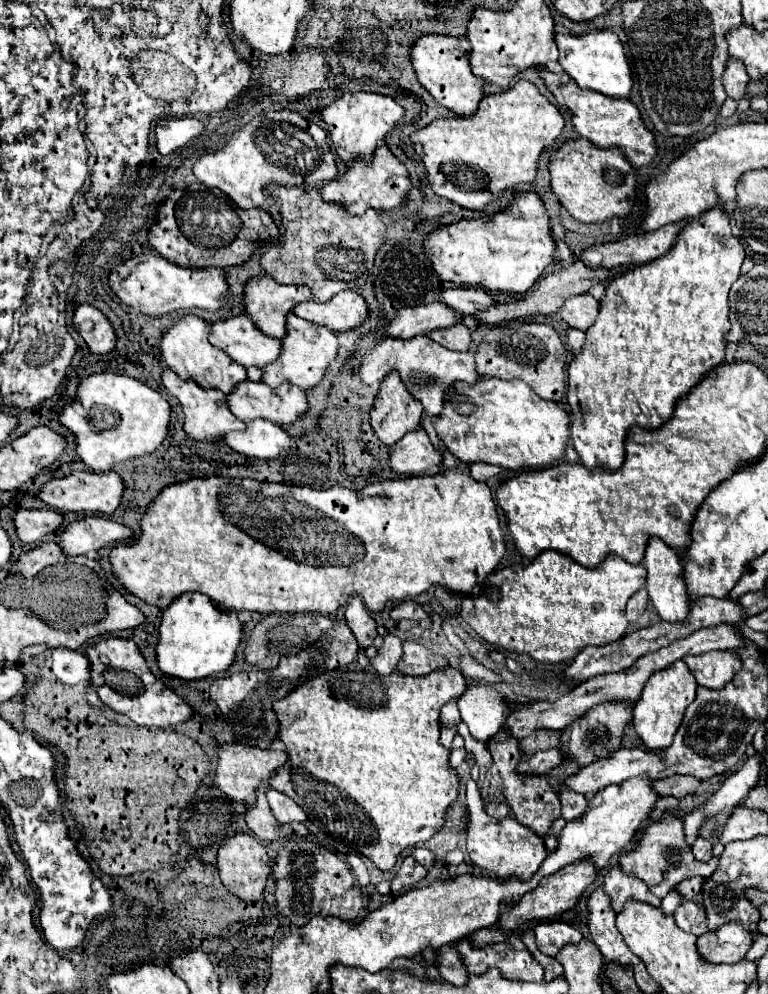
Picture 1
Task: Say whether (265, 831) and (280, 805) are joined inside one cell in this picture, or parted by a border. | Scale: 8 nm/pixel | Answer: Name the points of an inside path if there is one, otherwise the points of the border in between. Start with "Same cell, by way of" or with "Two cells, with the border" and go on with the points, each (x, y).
Two cells, with the border (268, 787), (266, 797), (269, 806), (271, 807), (271, 812), (273, 813), (273, 816), (275, 816), (275, 818), (280, 823)

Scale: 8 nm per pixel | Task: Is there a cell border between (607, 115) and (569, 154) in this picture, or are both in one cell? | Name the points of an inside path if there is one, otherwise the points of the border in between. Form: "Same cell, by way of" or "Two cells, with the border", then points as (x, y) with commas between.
Two cells, with the border (580, 137), (594, 142), (599, 148), (620, 148), (620, 151), (623, 151), (627, 160), (636, 169)

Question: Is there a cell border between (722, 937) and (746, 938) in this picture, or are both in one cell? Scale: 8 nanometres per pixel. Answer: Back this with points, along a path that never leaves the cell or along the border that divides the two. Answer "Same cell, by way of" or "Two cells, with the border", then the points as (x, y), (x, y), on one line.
Same cell, by way of (734, 937)

